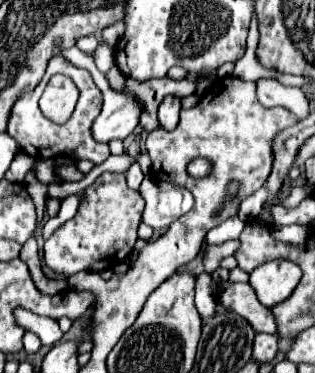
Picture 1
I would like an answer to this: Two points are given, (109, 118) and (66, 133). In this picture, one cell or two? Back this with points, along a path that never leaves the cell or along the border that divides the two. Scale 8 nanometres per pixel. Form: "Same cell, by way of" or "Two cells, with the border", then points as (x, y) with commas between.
Two cells, with the border (99, 88), (101, 89), (103, 99), (102, 110), (99, 114), (99, 117), (94, 121), (92, 133), (94, 139), (97, 140), (98, 143), (108, 143)

